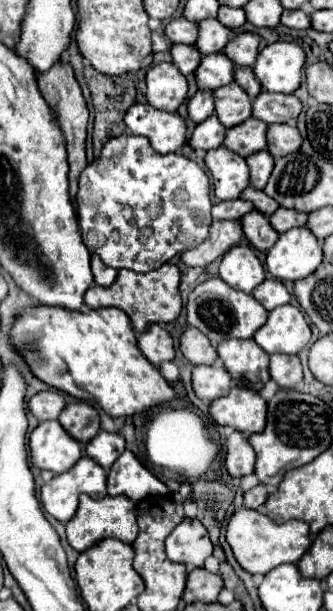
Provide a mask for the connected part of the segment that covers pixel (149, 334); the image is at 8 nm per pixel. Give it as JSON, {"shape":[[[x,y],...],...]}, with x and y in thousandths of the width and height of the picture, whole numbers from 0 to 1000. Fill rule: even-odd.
{"shape":[[[450,530],[444,540],[414,550],[414,570],[462,599],[480,599],[498,589],[523,589],[517,550],[474,530]]]}

